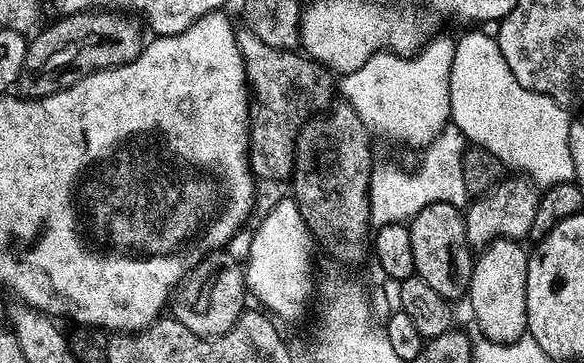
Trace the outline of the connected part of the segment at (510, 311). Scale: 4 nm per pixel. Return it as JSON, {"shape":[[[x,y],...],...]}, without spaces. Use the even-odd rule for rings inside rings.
{"shape":[[[495,239],[475,256],[472,265],[466,299],[472,302],[472,315],[480,326],[479,334],[495,343],[516,343],[525,338],[528,329],[526,269],[529,252],[520,246],[515,239]]]}

